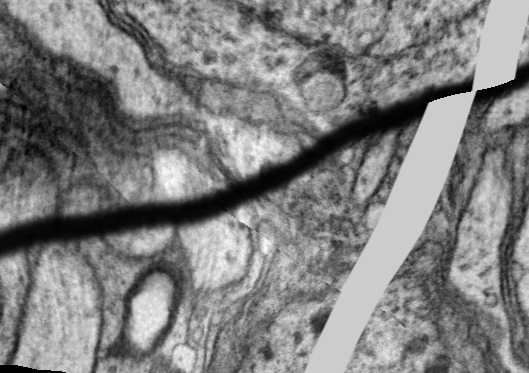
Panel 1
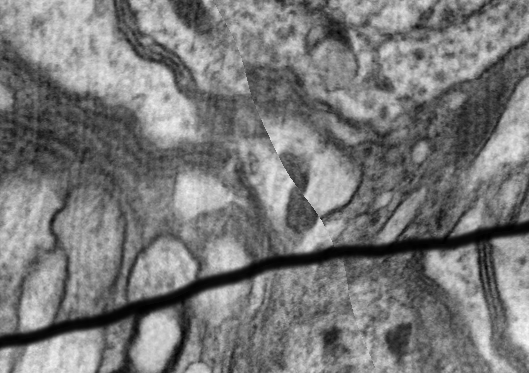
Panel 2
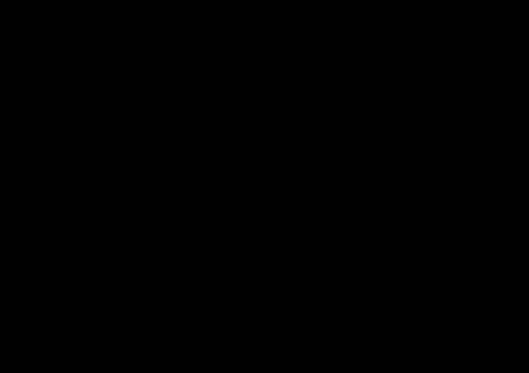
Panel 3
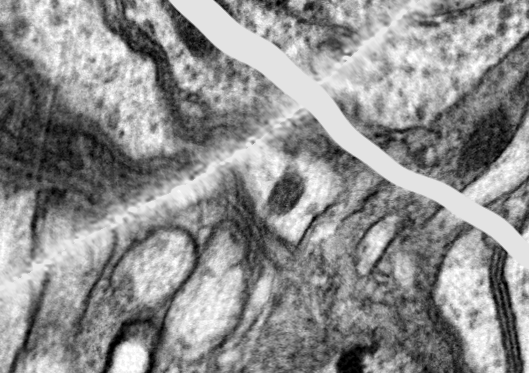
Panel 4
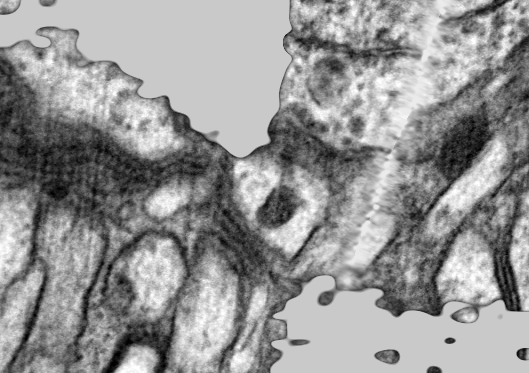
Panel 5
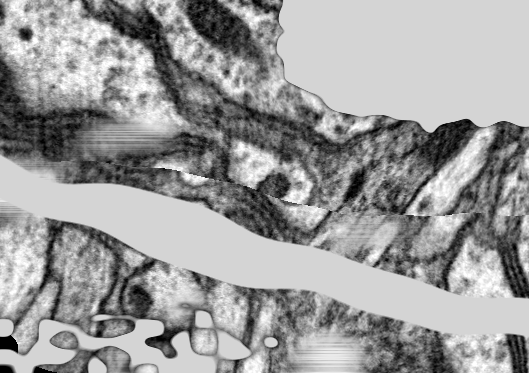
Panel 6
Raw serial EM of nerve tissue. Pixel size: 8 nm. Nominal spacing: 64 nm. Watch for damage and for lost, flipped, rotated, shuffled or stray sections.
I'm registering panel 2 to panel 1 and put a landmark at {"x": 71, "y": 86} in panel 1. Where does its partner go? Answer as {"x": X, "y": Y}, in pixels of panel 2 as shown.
{"x": 98, "y": 114}

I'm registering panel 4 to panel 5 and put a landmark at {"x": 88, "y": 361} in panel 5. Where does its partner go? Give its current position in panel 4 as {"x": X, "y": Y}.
{"x": 86, "y": 359}

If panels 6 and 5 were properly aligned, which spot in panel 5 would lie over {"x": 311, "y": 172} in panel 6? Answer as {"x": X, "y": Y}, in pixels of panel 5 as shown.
{"x": 316, "y": 188}

